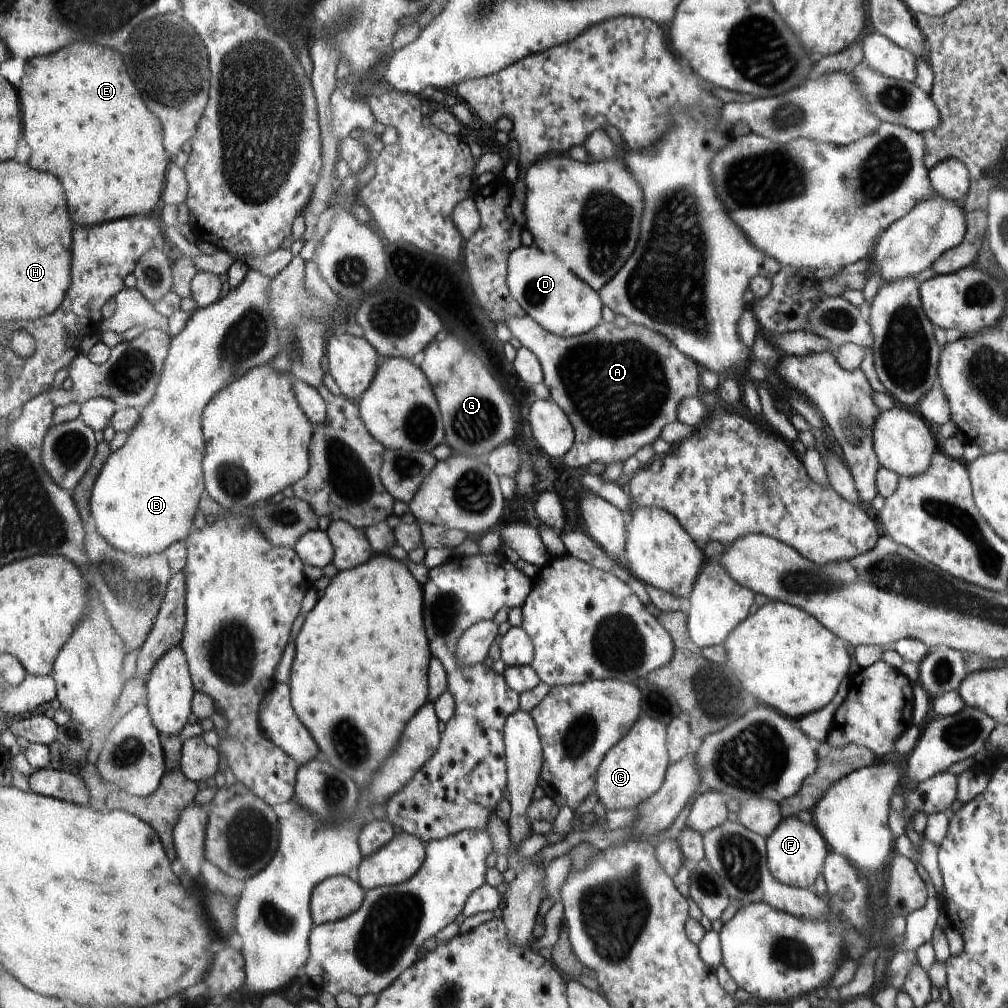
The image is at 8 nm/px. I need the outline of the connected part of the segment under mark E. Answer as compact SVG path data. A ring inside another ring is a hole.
M84 42L70 44L66 50L58 50L58 58L50 54L50 58L34 58L34 62L28 62L18 90L24 94L22 126L26 126L26 134L22 136L32 152L28 164L62 178L66 198L70 198L70 214L74 214L76 224L94 226L121 218L146 216L146 212L160 202L164 176L168 176L166 166L169 166L165 146L162 146L164 127L160 126L161 119L144 106L118 52Z

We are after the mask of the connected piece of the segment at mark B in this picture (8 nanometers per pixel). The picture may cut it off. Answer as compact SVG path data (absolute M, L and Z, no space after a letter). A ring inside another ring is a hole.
M250 267L248 276L240 284L231 287L215 303L198 307L189 315L184 329L171 338L168 359L164 362L155 397L140 412L140 420L124 446L106 459L91 490L91 515L96 530L118 550L144 557L162 553L188 536L198 512L196 506L201 500L200 494L204 492L200 468L206 448L201 425L204 407L231 382L240 380L250 369L270 363L280 352L268 292L270 278Z

